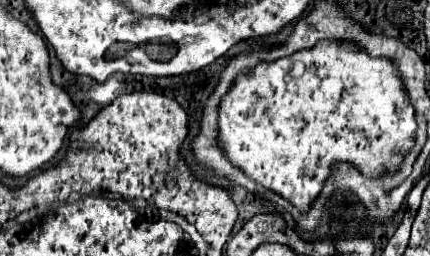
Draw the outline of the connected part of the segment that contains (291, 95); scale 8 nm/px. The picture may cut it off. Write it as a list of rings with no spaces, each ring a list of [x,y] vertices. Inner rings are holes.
[[[320,41],[310,51],[298,51],[274,63],[260,63],[252,75],[240,75],[232,91],[222,97],[218,111],[220,139],[228,159],[256,183],[280,193],[300,211],[308,211],[310,203],[322,190],[330,165],[338,161],[354,163],[368,177],[392,175],[396,161],[414,145],[414,107],[394,71],[394,63],[386,57],[368,57],[348,43]]]

